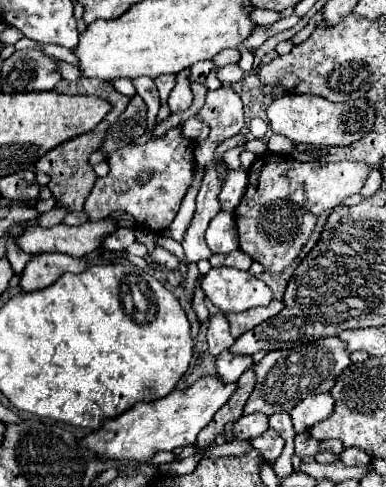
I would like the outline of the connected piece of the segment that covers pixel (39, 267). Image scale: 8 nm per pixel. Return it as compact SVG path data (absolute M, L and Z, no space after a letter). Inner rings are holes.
M42 253L34 255L20 275L20 287L24 291L38 291L50 287L64 273L82 273L86 269L86 259L76 259L62 253Z

